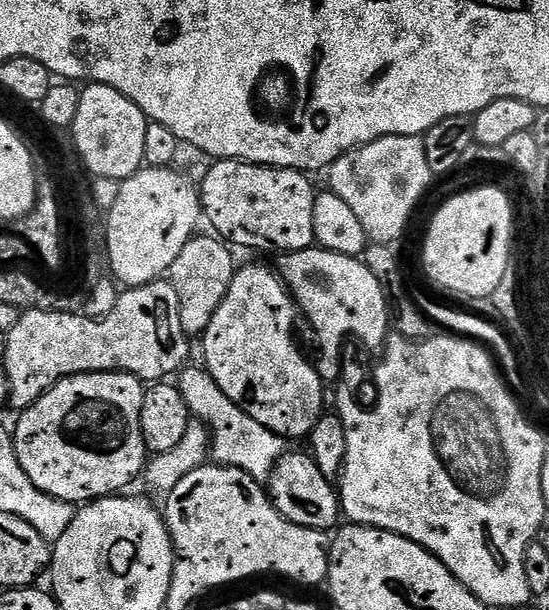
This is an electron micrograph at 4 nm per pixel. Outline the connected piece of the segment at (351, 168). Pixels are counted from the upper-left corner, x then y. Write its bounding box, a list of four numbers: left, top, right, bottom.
[329,134,433,244]

